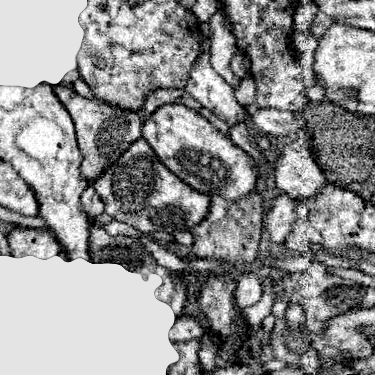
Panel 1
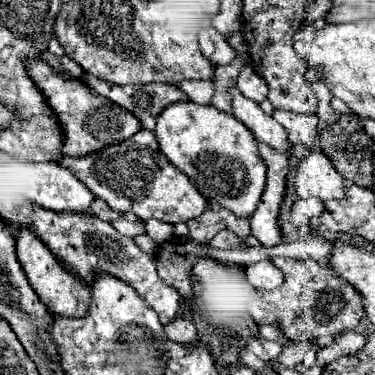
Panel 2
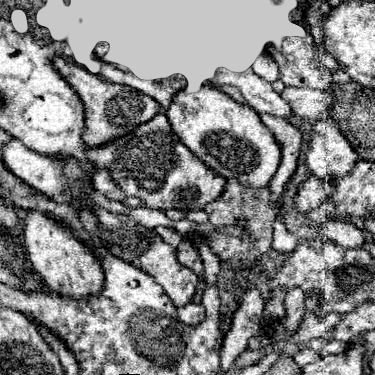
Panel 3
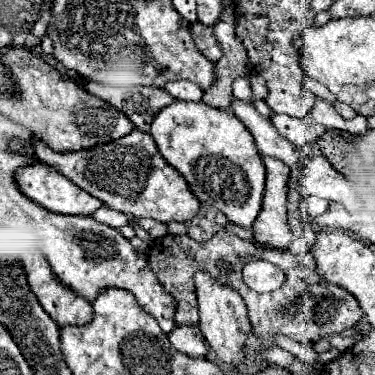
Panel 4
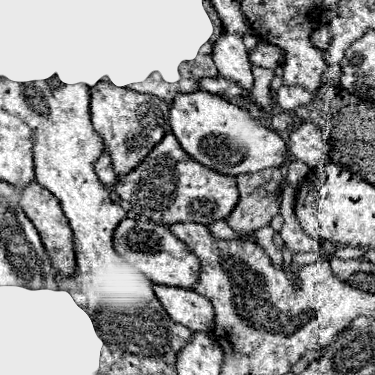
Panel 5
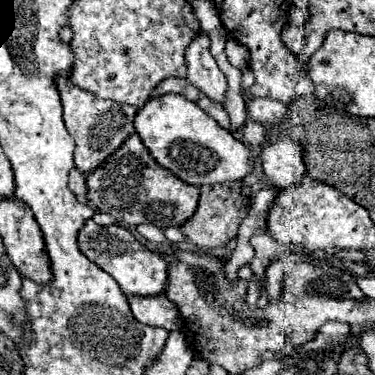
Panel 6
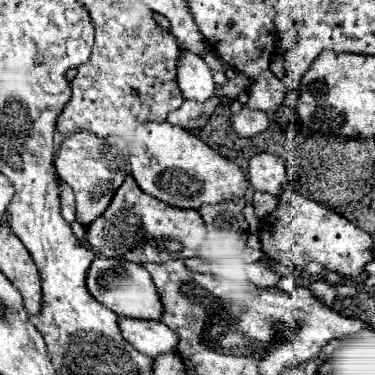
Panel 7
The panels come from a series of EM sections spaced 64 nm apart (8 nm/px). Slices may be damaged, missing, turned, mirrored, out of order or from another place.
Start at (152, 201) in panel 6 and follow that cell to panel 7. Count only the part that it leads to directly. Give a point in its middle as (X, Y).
(136, 228)

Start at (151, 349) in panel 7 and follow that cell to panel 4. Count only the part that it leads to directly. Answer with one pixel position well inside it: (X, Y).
(190, 341)

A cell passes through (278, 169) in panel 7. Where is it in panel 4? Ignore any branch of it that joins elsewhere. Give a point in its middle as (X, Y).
(320, 179)

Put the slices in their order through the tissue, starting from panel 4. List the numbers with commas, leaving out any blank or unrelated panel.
4, 2, 3, 1, 6, 5, 7

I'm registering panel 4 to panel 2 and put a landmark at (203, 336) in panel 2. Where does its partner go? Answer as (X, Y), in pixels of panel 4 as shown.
(203, 338)

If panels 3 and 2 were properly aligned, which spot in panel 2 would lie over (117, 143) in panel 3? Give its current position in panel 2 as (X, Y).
(103, 162)

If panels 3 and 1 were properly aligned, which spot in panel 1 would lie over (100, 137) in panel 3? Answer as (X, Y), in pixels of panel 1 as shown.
(86, 160)

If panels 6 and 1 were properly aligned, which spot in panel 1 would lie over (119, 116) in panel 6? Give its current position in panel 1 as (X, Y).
(126, 126)

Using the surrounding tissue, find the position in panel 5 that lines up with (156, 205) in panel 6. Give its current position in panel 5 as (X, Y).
(193, 199)

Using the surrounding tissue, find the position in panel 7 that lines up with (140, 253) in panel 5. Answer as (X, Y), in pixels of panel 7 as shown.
(111, 291)

